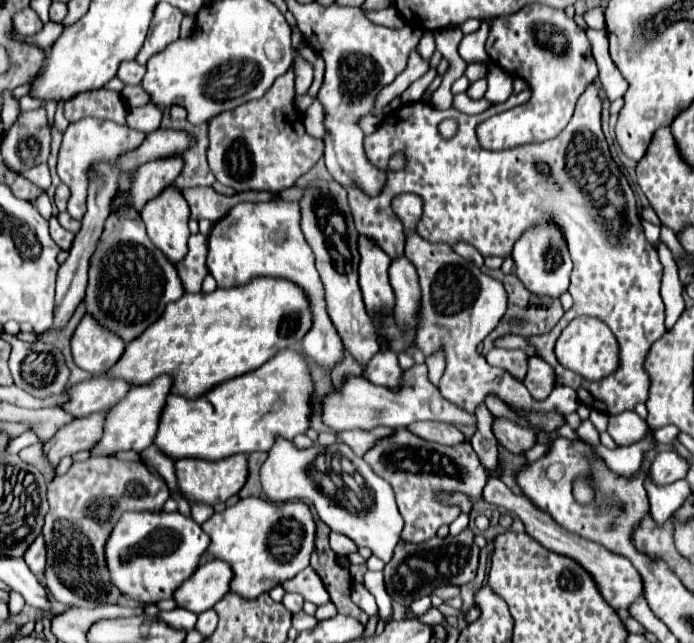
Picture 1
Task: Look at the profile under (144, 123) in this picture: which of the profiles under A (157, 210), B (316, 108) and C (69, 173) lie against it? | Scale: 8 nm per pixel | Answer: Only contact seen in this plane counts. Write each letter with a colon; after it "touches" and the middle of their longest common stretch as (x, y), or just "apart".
A: apart
B: apart
C: touches (135, 129)

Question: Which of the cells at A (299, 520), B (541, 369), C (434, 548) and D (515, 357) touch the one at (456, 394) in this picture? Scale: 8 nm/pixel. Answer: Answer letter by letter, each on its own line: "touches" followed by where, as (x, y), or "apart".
A: apart
B: touches (535, 397)
C: apart
D: touches (503, 369)

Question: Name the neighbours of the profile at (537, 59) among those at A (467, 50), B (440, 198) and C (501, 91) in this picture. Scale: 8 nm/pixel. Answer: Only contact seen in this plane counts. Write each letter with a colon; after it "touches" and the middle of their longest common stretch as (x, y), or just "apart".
A: touches (486, 40)
B: touches (520, 105)
C: touches (501, 68)

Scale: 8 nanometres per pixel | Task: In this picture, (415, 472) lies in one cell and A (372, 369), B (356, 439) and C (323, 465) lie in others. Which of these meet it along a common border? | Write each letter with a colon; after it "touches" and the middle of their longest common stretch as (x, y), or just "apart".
A: apart
B: touches (377, 441)
C: touches (393, 492)

